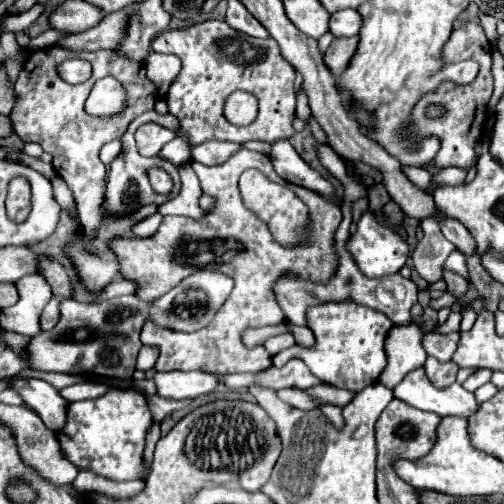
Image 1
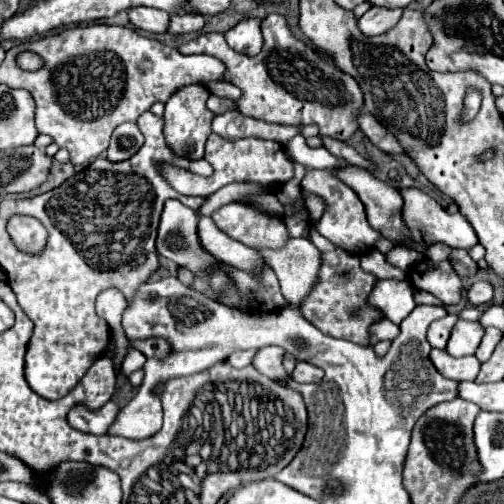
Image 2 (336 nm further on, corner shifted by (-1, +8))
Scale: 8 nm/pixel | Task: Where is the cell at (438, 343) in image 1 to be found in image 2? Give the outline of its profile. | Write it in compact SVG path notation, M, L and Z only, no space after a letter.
M458 320L458 324L452 330L452 336L448 340L446 350L452 356L470 356L476 352L482 336L484 336L484 328L480 322Z

